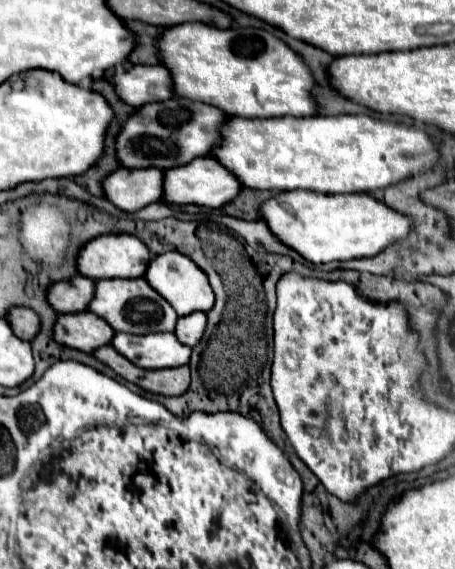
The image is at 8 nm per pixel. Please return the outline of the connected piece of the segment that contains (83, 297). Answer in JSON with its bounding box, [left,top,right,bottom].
[47,276,93,314]

